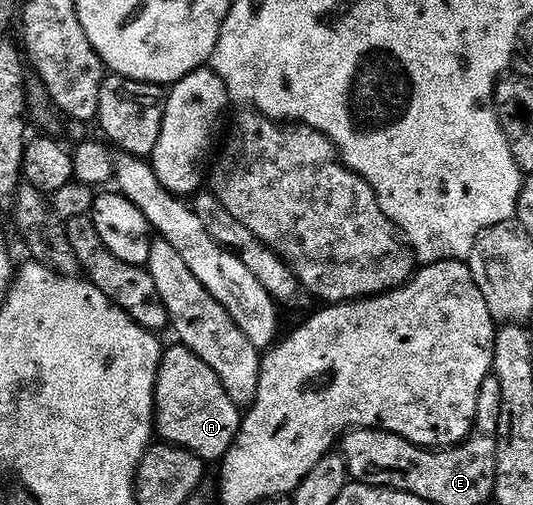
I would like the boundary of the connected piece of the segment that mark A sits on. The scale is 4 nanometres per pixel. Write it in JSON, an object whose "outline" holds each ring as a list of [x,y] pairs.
{"outline":[[[166,347],[161,353],[161,365],[157,370],[157,385],[153,394],[153,414],[155,417],[155,432],[164,443],[170,446],[186,448],[195,456],[206,462],[220,462],[237,441],[243,419],[242,409],[231,398],[227,398],[227,390],[219,382],[219,378],[205,362],[186,348]]]}

